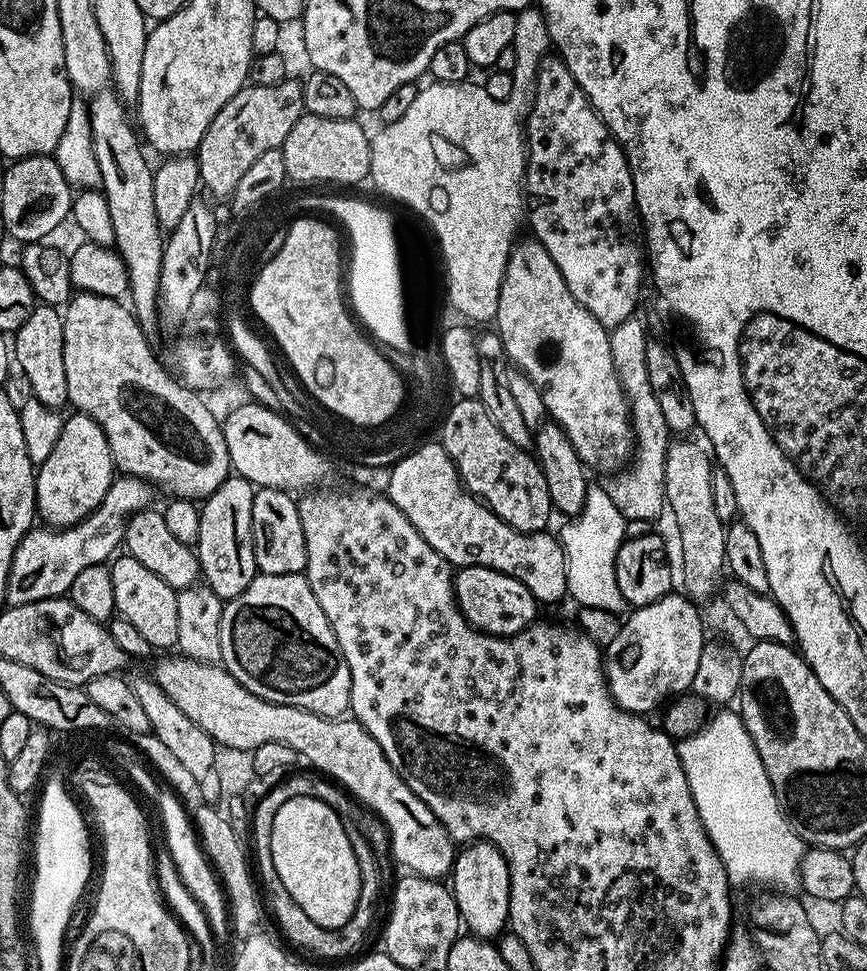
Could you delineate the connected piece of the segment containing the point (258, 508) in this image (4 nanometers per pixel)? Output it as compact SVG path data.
M256 488L254 494L254 514L252 515L252 541L257 569L263 575L301 574L306 566L306 534L302 534L302 518L298 518L300 509L297 497L283 488Z

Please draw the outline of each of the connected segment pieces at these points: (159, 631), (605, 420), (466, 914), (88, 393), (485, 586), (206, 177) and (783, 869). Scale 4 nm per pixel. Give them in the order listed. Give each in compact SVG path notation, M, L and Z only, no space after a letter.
M127 554L117 555L115 559L111 561L110 569L112 571L114 586L114 602L116 603L115 611L119 616L126 618L126 622L131 622L133 626L144 635L146 642L152 644L153 649L175 649L178 640L177 589L170 587L166 582L162 582L162 578L158 578L158 574L154 574L154 570L146 570L146 566L142 566L142 562L138 562L138 558L134 558Z
M535 238L517 239L508 255L502 286L496 302L495 331L500 333L504 353L509 361L524 372L540 387L542 398L546 402L548 416L574 442L578 458L589 469L615 474L631 461L634 455L634 437L632 435L632 414L628 411L628 400L620 385L618 374L614 370L614 358L610 354L610 332L570 294L562 270L554 266L554 258L546 254Z
M486 840L465 843L452 862L450 887L461 921L471 935L496 938L505 931L509 923L508 903L512 897L512 880L508 876L508 864L495 846Z
M80 292L73 295L70 303L63 309L64 345L62 346L62 359L66 361L68 404L75 411L84 412L90 418L94 418L99 422L106 434L106 442L110 442L112 463L123 475L136 476L139 480L146 480L157 489L165 488L166 491L172 492L168 494L176 498L183 498L193 502L203 501L210 494L214 494L214 490L218 490L218 486L222 486L222 482L226 482L232 472L232 463L230 462L230 454L226 450L226 438L224 437L221 421L218 419L218 416L216 420L215 414L208 409L208 404L200 397L203 395L199 391L189 388L187 384L177 379L171 371L168 373L160 365L159 358L152 353L152 348L148 345L147 338L144 337L147 335L145 329L141 328L140 321L136 318L136 313L132 311L127 303L120 303L124 302L110 296L99 296L93 292Z
M470 566L455 573L456 605L469 624L488 636L516 636L537 619L538 601L510 574L486 566Z
M295 78L283 80L274 86L258 86L249 83L240 88L222 106L218 114L214 116L214 120L210 122L198 149L200 183L205 189L208 187L210 195L224 196L224 198L231 197L233 190L238 186L238 182L242 182L246 170L250 170L250 166L254 166L255 160L261 154L266 154L266 150L283 149L286 134L290 134L290 130L294 130L294 122L298 122L298 118L305 115L304 103L302 102L303 89L303 83L299 79L295 80Z
M739 711L709 715L693 736L683 737L679 741L678 747L682 770L686 770L686 782L690 782L694 806L698 806L704 828L722 858L728 883L733 886L769 884L772 890L792 890L792 887L795 889L800 879L800 863L806 844L785 816L766 774L766 766L762 766L762 758L758 758L758 750L742 722Z

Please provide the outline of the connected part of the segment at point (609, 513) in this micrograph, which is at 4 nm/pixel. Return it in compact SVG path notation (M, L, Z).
M596 482L589 483L586 490L586 502L582 510L571 522L564 522L558 531L558 539L564 547L566 558L566 582L568 583L568 596L576 599L584 608L593 608L596 612L625 611L626 605L622 590L618 590L618 574L616 573L616 555L626 539L626 521L622 510L614 506L614 498L607 487L599 488Z

